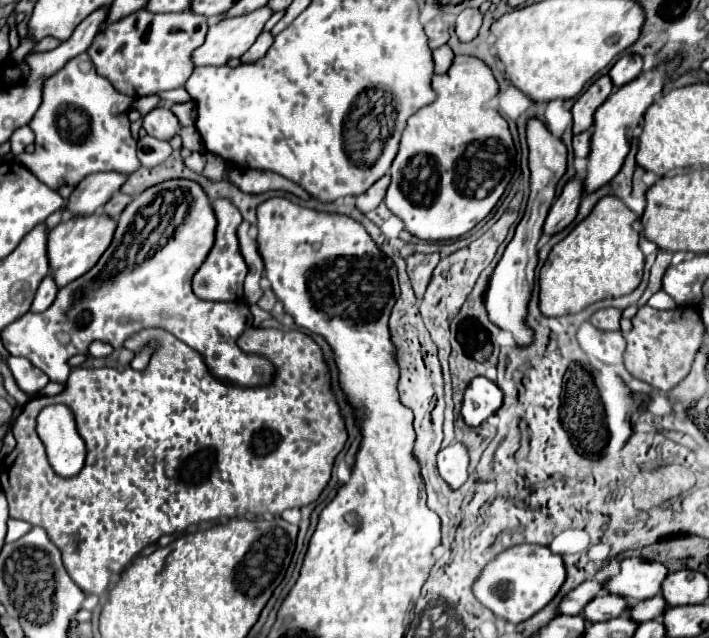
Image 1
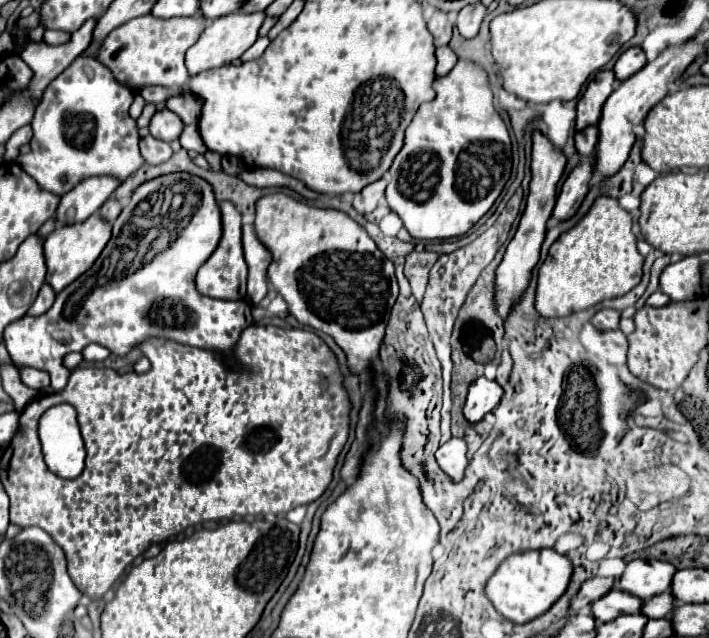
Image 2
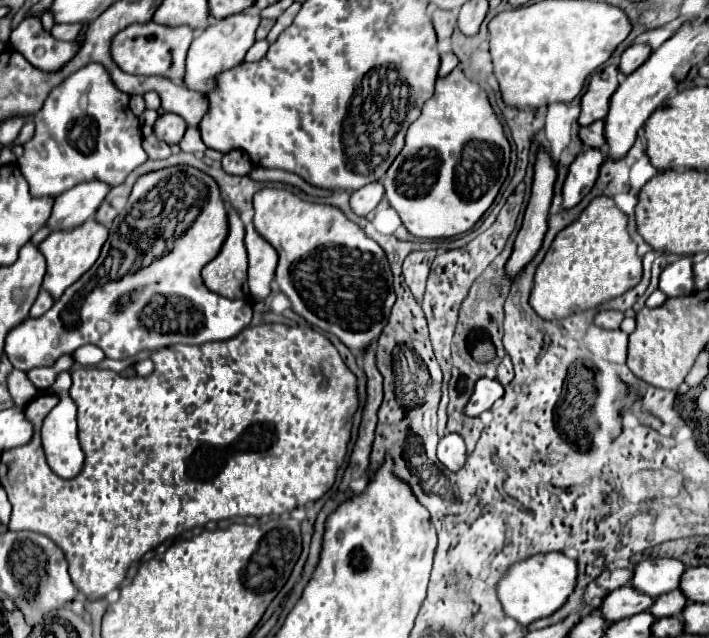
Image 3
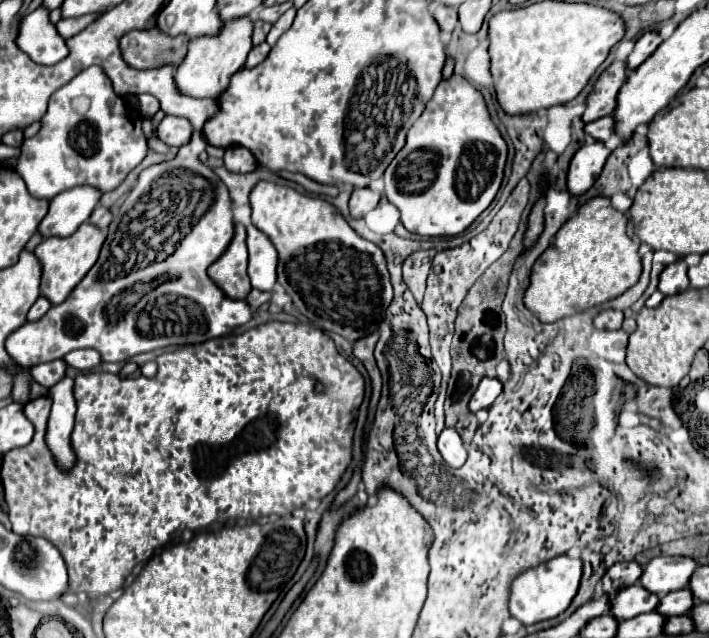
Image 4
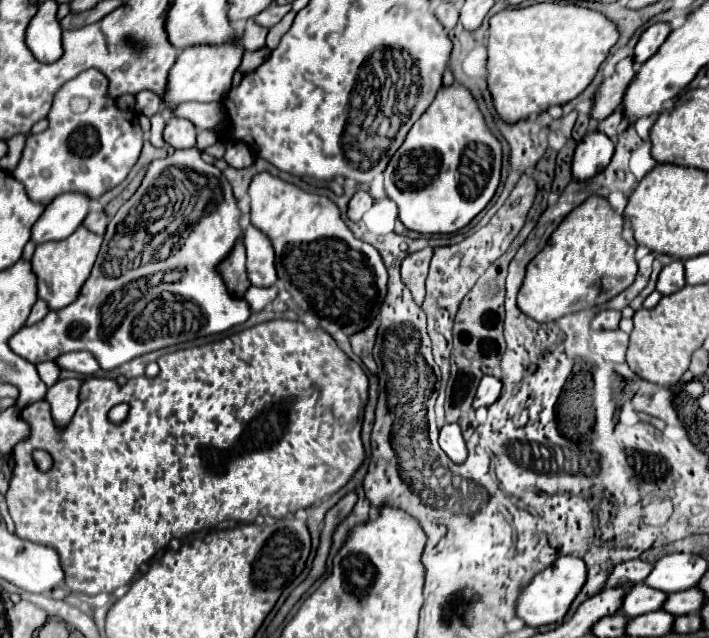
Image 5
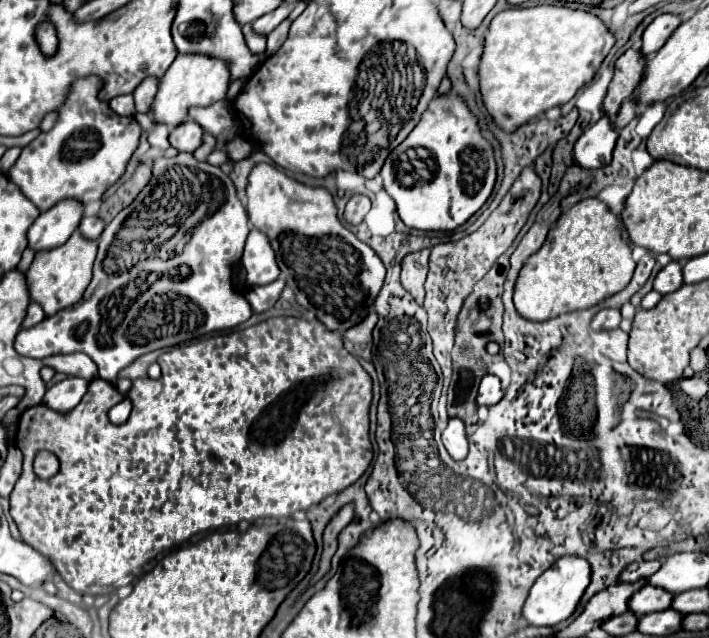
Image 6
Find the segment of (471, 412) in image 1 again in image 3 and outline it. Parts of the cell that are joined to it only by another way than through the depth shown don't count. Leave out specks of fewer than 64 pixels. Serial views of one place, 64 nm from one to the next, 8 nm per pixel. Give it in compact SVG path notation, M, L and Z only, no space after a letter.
M480 378L476 382L474 394L466 406L466 414L468 416L478 416L480 412L488 410L500 396L504 394L504 388L498 380L490 380L490 378Z

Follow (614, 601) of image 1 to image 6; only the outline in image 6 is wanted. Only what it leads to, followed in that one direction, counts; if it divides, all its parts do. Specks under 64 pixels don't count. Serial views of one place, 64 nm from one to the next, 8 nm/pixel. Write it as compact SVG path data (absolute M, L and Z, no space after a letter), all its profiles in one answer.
M646 584L642 586L634 596L632 600L628 602L630 610L634 614L650 614L650 612L660 612L660 610L668 610L672 606L672 598L674 594L668 592L668 590L658 590L656 586L652 584Z

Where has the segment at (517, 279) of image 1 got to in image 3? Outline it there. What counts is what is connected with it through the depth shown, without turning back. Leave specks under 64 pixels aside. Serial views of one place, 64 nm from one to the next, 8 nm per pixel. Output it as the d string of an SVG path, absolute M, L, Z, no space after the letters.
M540 150L538 154L538 160L536 160L536 168L534 168L534 184L532 184L532 196L530 196L530 202L528 202L528 208L524 212L524 222L522 222L522 230L518 232L516 236L516 244L514 244L514 252L508 260L508 276L514 278L532 258L534 254L538 252L538 248L542 246L542 238L548 230L548 208L550 208L550 202L552 202L552 192L554 192L554 180L556 180L556 168L550 160L550 156L546 152Z

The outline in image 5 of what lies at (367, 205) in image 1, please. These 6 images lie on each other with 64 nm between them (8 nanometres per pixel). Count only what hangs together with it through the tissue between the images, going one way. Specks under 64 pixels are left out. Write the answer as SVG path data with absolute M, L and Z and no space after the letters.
M358 190L358 192L352 196L346 214L348 214L348 218L350 218L352 222L358 222L370 206L372 206L372 196L370 196L368 192L364 192L364 190Z

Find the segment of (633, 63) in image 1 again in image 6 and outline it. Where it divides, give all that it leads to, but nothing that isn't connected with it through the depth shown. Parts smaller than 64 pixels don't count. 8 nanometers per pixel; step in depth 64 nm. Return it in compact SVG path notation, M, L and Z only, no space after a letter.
M660 14L660 16L656 16L650 22L650 26L644 30L640 52L650 56L656 50L660 50L680 24L682 24L682 18L678 14Z

